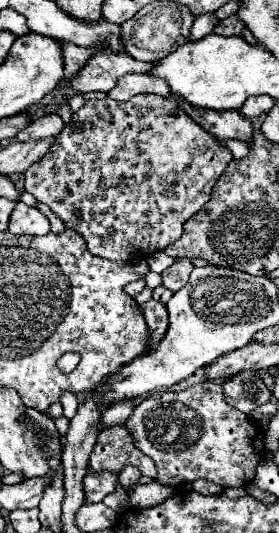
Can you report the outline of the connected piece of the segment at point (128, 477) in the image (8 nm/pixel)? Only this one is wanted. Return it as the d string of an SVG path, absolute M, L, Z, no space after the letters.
M126 466L122 472L120 472L120 486L124 488L126 496L130 498L130 492L132 492L132 486L140 484L140 470L134 468L134 466Z

